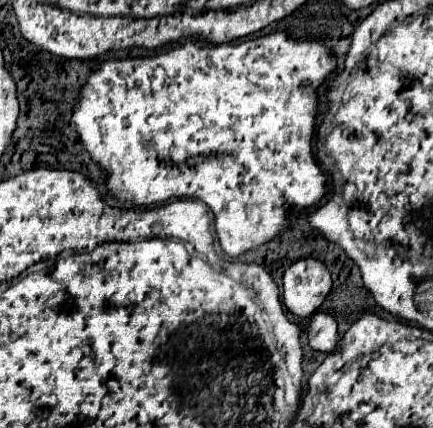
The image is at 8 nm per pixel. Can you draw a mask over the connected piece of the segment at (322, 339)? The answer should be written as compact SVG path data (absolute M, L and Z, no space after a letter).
M314 313L308 325L308 345L314 351L330 353L338 345L338 325L328 313Z

